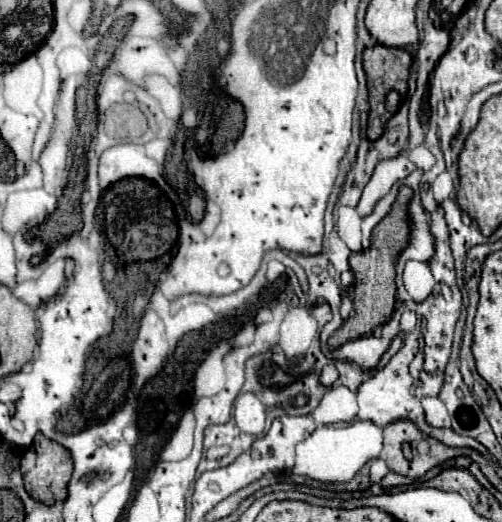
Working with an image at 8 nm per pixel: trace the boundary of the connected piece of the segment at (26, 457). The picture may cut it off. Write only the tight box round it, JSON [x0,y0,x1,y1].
[19,434,73,506]

